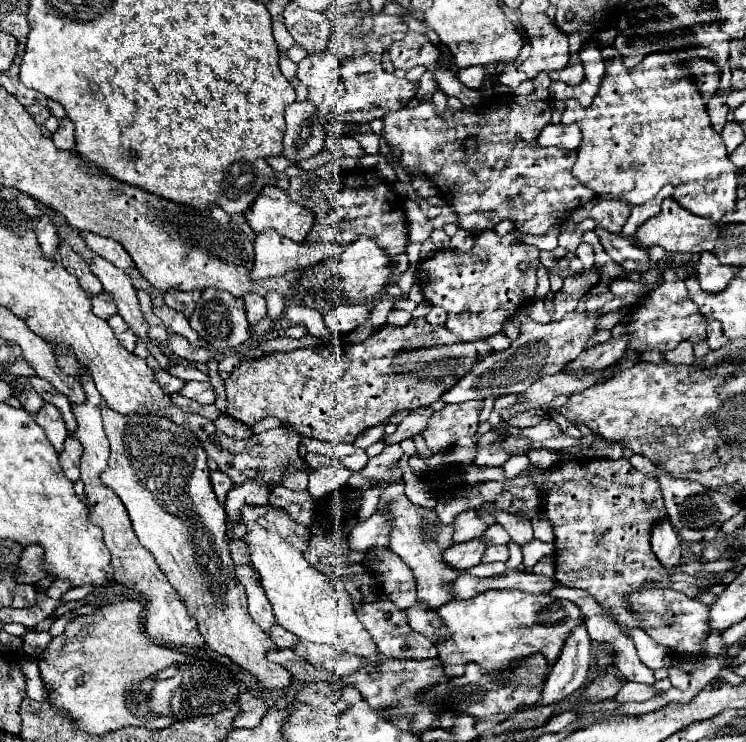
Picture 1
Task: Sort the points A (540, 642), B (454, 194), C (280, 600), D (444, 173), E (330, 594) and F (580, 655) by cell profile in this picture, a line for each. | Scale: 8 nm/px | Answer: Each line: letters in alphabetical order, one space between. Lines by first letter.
A
B D
C E
F

